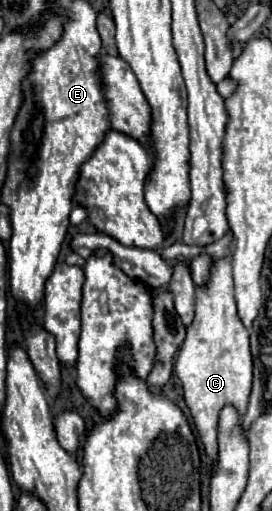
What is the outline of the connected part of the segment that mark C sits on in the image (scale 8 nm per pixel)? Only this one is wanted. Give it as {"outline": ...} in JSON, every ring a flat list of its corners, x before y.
{"outline":[[232,256,216,258,210,264,206,284,196,286,196,316,188,326,186,340,176,356,176,376,184,384,184,400,192,412,194,424,206,448,206,456,216,462,216,426,218,414,226,404,234,404,240,414,248,404,252,390,252,356,248,330,236,314,234,286,232,286]]}

